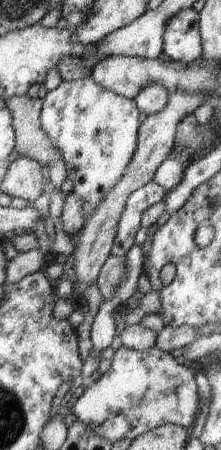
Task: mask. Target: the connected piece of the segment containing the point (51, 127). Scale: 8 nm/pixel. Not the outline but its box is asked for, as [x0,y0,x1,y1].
[41,77,140,218]

